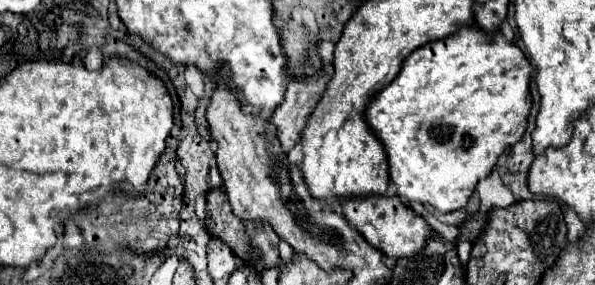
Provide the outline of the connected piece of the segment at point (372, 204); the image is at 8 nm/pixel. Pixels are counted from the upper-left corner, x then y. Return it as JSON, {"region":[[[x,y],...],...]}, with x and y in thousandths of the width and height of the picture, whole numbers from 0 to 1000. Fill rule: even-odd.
{"region":[[[620,688],[610,702],[583,702],[583,716],[576,716],[573,737],[587,786],[593,786],[593,800],[600,800],[624,863],[630,863],[657,905],[701,898],[704,884],[711,884],[724,835],[734,835],[734,814],[687,723],[674,716],[667,688]]]}

